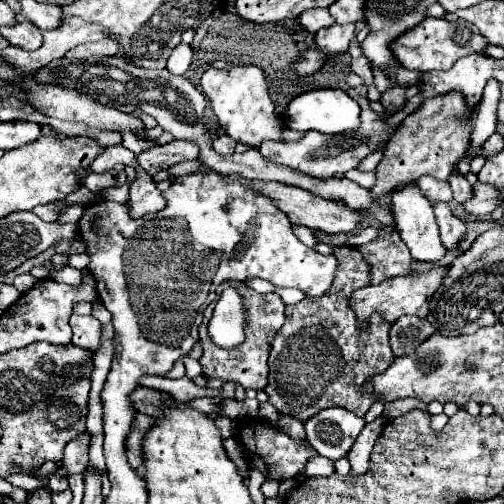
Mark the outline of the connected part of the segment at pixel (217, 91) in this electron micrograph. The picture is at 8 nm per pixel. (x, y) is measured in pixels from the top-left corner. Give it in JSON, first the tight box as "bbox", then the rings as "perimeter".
{"bbox":[202,66,282,148],"perimeter":[[[234,66],[230,70],[210,68],[204,72],[202,90],[212,102],[212,108],[222,126],[226,126],[226,134],[236,142],[248,144],[250,148],[258,148],[262,142],[282,142],[282,120],[276,114],[276,106],[268,96],[268,86],[264,80],[264,72],[258,66]]]}

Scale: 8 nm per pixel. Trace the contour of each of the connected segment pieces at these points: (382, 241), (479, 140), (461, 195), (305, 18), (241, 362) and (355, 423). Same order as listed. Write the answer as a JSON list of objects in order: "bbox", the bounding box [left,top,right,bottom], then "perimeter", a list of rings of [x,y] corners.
[{"bbox":[358,227,414,284],"perimeter":[[[383,227],[380,236],[374,242],[364,244],[358,250],[370,264],[370,284],[380,284],[392,276],[414,274],[410,266],[410,252],[396,227]]]},{"bbox":[456,80,500,174],"perimeter":[[[490,80],[488,86],[486,86],[486,90],[484,90],[484,100],[482,100],[482,104],[478,106],[476,116],[474,116],[474,130],[472,130],[472,136],[470,136],[470,146],[468,146],[464,158],[460,158],[460,162],[456,164],[462,174],[470,172],[470,160],[468,160],[468,158],[478,156],[482,144],[484,144],[484,142],[494,134],[494,130],[496,130],[496,106],[498,106],[498,98],[500,98],[498,82]]]},{"bbox":[448,168,472,204],"perimeter":[[[454,168],[454,172],[450,174],[448,182],[450,182],[450,188],[452,188],[452,192],[454,192],[454,200],[458,200],[460,204],[466,202],[466,200],[470,200],[470,196],[472,196],[472,186],[468,184],[468,180],[466,180],[462,174],[456,172],[456,168]]]},{"bbox":[298,8,336,34],"perimeter":[[[314,8],[314,10],[310,10],[310,12],[304,12],[304,14],[298,18],[298,22],[300,22],[308,32],[312,32],[312,34],[316,34],[316,32],[322,30],[322,28],[330,28],[330,26],[336,24],[336,20],[330,16],[330,12],[328,12],[328,10],[322,10],[322,8]]]},{"bbox":[198,281,284,390],"perimeter":[[[228,281],[219,285],[216,289],[217,296],[220,296],[229,287],[236,288],[244,299],[247,320],[245,340],[240,346],[236,346],[236,348],[220,348],[220,346],[216,346],[212,342],[212,338],[208,334],[208,323],[212,318],[216,302],[210,304],[203,314],[203,321],[198,329],[200,342],[204,346],[204,354],[200,358],[202,372],[204,372],[206,378],[220,378],[224,382],[232,380],[232,382],[240,384],[246,390],[248,388],[262,390],[266,386],[266,380],[268,380],[268,364],[266,364],[266,360],[268,360],[268,354],[270,354],[270,340],[274,338],[274,334],[284,324],[284,304],[282,304],[282,300],[280,300],[280,296],[277,293],[258,294],[252,288],[246,288],[244,284],[236,281]]]},{"bbox":[304,408,364,460],"perimeter":[[[328,408],[326,412],[318,412],[318,416],[310,418],[304,426],[312,448],[324,458],[338,460],[350,452],[364,424],[364,418],[348,410]]]}]

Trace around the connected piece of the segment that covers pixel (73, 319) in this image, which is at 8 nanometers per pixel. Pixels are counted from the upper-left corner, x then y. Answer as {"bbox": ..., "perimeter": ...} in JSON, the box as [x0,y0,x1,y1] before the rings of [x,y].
{"bbox":[70,314,100,352],"perimeter":[[[72,314],[70,316],[70,326],[72,326],[72,342],[76,346],[88,348],[92,352],[98,350],[100,346],[100,322],[94,316],[78,316]]]}

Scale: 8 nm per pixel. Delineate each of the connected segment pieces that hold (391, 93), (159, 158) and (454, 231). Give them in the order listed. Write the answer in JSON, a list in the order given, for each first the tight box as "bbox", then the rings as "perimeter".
[{"bbox":[382,86,406,112],"perimeter":[[[392,86],[386,90],[386,94],[382,96],[382,106],[386,108],[386,112],[398,112],[404,108],[404,94],[406,94],[406,88],[402,86]]]},{"bbox":[136,140,200,176],"perimeter":[[[172,140],[170,144],[164,146],[154,146],[142,154],[136,156],[138,164],[154,176],[158,170],[166,170],[172,164],[186,162],[186,160],[196,160],[200,154],[200,146],[192,140]]]},{"bbox":[434,202,466,250],"perimeter":[[[440,202],[434,206],[434,214],[440,226],[440,240],[448,250],[458,248],[458,244],[464,240],[466,236],[466,224],[462,220],[458,220],[452,212],[450,206],[446,202]]]}]

